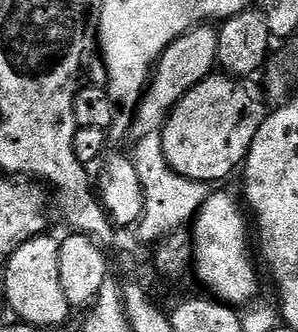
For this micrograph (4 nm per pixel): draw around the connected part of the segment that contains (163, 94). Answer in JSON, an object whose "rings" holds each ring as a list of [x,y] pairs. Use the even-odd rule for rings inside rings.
{"rings":[[[203,24],[195,26],[184,36],[180,36],[172,44],[168,44],[165,52],[159,56],[152,71],[142,100],[136,107],[134,122],[142,128],[158,128],[165,123],[170,116],[170,111],[181,98],[196,84],[200,84],[211,74],[215,73],[218,66],[218,32],[213,25]]]}

